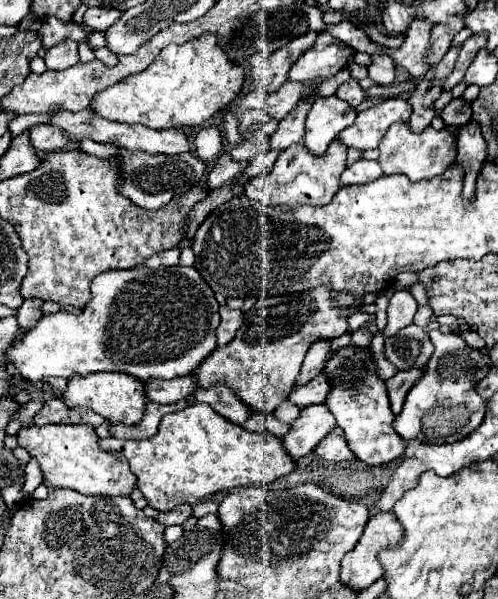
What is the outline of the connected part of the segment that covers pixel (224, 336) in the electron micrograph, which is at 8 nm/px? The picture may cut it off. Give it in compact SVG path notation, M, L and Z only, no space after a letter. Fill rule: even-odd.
M221 307L219 309L219 315L221 315L221 323L217 327L217 345L219 347L225 347L237 333L237 329L241 327L243 323L243 313L241 311L233 311L229 307Z

